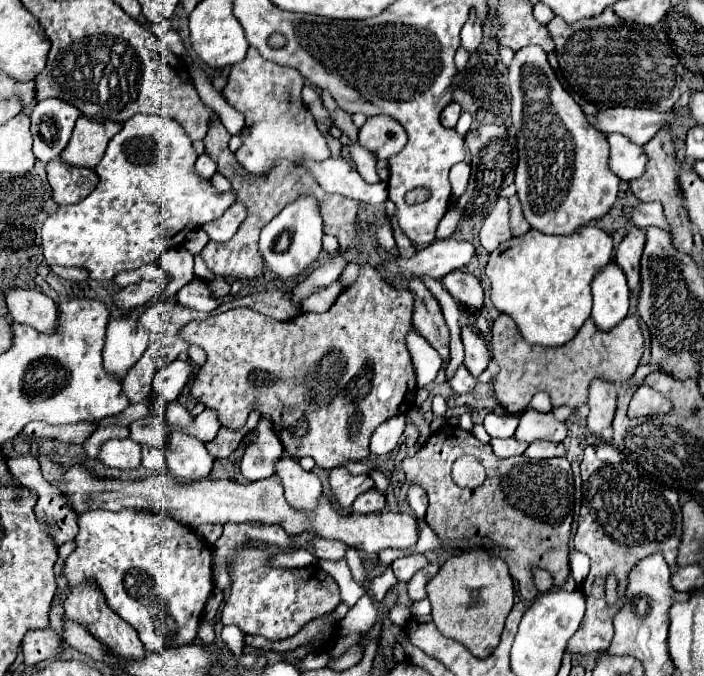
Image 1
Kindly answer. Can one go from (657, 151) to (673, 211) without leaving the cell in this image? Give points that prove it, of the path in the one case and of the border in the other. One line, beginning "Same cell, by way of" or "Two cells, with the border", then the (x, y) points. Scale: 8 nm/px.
Same cell, by way of (668, 181)

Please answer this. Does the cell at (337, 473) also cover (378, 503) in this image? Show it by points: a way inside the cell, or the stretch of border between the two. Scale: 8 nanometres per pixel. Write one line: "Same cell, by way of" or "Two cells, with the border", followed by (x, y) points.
Two cells, with the border (349, 509), (360, 495), (374, 488)

